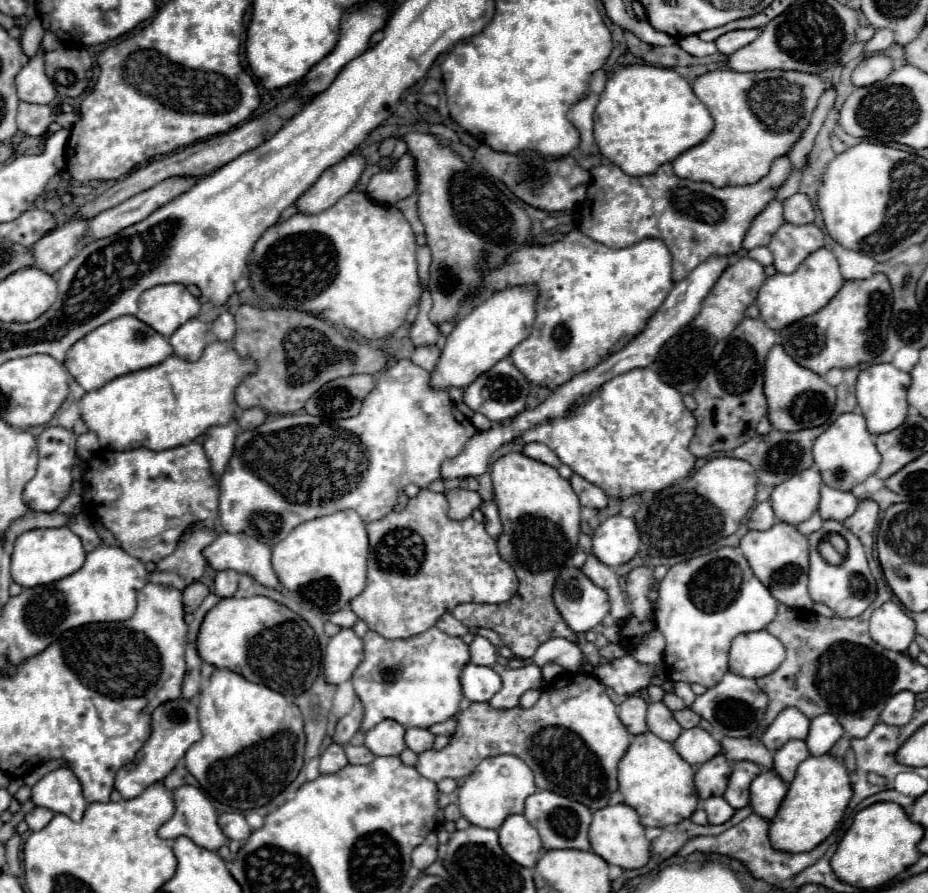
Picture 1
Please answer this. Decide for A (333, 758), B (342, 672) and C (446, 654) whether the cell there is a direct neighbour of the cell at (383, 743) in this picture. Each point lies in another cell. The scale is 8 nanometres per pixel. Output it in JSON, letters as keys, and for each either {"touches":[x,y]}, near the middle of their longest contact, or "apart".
{"A":"apart","B":"apart","C":{"touches":[383,720]}}

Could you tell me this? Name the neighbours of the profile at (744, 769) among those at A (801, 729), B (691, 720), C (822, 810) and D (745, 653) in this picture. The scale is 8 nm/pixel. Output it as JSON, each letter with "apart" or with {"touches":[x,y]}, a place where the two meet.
{"A":"apart","B":"apart","C":"apart","D":"apart"}

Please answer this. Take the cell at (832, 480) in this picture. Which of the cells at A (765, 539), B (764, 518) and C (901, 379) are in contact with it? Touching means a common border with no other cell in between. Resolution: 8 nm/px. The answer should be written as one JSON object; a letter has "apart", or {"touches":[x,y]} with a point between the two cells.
{"A":"apart","B":"apart","C":{"touches":[865,421]}}

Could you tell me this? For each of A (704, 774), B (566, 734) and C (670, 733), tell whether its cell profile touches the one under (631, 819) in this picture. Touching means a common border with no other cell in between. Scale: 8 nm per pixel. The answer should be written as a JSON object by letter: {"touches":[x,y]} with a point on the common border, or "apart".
{"A":"apart","B":{"touches":[600,807]},"C":"apart"}

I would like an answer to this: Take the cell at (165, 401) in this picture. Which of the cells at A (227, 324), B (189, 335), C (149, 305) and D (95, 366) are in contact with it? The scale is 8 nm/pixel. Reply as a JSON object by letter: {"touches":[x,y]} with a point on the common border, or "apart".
{"A":{"touches":[221,341]},"B":{"touches":[192,360]},"C":"apart","D":{"touches":[127,373]}}

